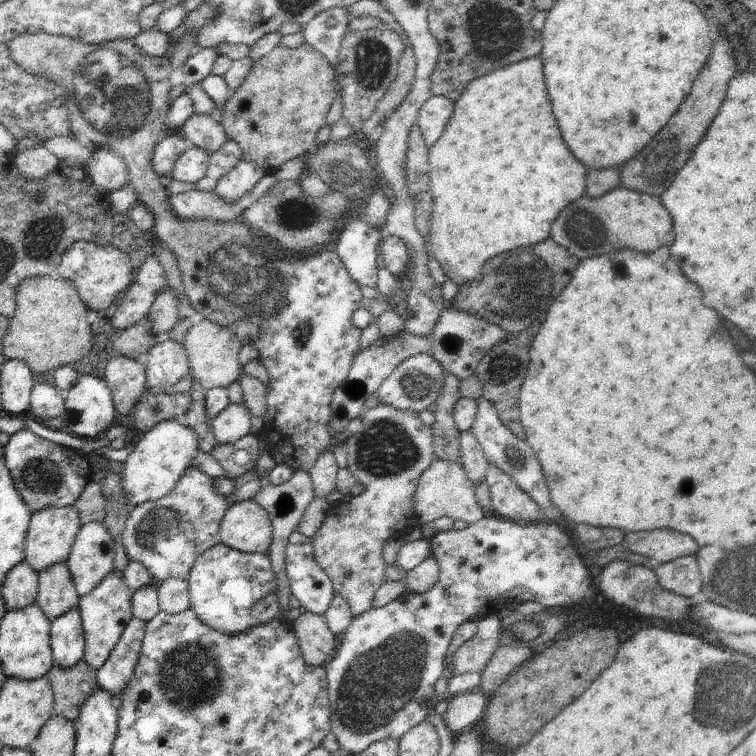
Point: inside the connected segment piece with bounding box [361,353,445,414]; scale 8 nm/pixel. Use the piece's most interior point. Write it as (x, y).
(415, 384)

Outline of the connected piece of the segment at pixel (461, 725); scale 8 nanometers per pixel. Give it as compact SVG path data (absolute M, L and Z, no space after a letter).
M481 690L467 691L455 696L444 714L444 722L453 735L474 726L482 721L487 708L489 695Z

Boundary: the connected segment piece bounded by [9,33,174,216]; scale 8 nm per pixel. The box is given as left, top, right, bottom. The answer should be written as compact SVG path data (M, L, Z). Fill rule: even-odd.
M23 33L18 37L15 37L9 44L9 50L11 53L11 60L19 65L27 74L32 75L44 75L44 78L48 78L52 83L61 85L61 88L65 91L65 96L61 102L67 107L68 119L70 122L70 131L73 137L85 138L89 142L92 142L92 146L97 149L100 147L109 148L114 150L125 162L130 166L128 170L129 182L133 185L134 191L140 200L151 212L154 212L156 216L164 215L164 208L170 208L169 197L164 193L164 181L153 170L152 160L161 138L165 135L162 132L162 126L164 122L164 116L169 111L170 105L168 103L168 95L173 87L170 84L172 79L171 63L168 57L152 57L144 55L141 52L140 46L137 46L132 39L117 39L109 41L108 43L91 44L86 43L82 39L76 39L68 37L67 35L48 35L47 33Z

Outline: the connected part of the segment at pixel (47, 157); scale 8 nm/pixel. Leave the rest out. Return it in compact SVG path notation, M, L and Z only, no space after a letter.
M42 145L19 152L12 162L25 179L45 178L59 167L59 159Z

